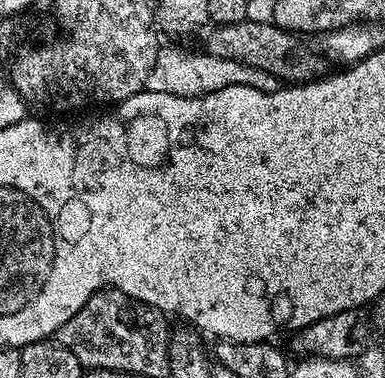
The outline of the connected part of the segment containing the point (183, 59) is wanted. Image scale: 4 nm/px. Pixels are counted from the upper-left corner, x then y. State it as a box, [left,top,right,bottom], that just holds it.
[146,45,280,98]

